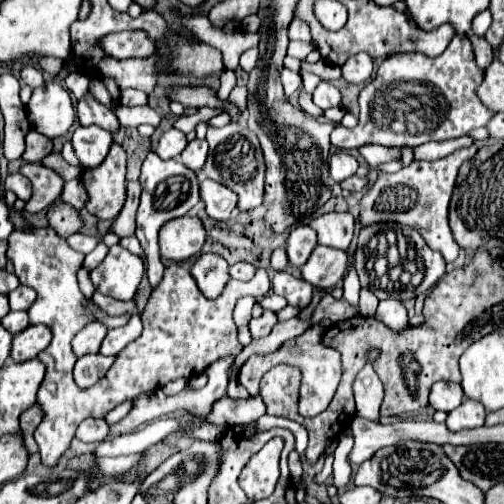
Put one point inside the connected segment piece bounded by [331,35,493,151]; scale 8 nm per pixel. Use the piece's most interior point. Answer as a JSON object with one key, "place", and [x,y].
{"place":[448,83]}

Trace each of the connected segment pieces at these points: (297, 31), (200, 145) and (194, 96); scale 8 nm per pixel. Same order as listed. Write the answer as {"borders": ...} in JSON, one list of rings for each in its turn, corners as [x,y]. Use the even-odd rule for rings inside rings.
{"borders":[[[[293,19],[289,25],[289,39],[291,41],[311,41],[311,31],[303,21]]],[[[195,139],[181,153],[183,165],[187,165],[193,171],[199,171],[205,165],[205,159],[207,159],[207,141]]],[[[195,87],[195,89],[175,89],[171,91],[171,99],[183,103],[185,107],[219,107],[219,109],[227,109],[229,115],[233,117],[233,121],[239,119],[239,111],[235,109],[235,105],[231,105],[229,101],[221,101],[217,97],[215,91],[207,89],[207,87]]]]}

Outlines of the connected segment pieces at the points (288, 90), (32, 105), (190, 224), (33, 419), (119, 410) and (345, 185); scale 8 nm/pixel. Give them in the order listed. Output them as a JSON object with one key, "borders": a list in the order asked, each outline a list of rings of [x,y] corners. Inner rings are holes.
{"borders":[[[[284,68],[281,72],[281,82],[285,89],[285,95],[289,97],[298,91],[302,81],[299,72]]],[[[47,83],[33,91],[27,103],[31,125],[49,139],[61,137],[75,121],[75,109],[67,89],[61,83]]],[[[179,217],[167,221],[159,231],[161,255],[171,261],[183,261],[199,253],[205,243],[205,229],[199,217]]],[[[35,403],[31,409],[27,409],[21,415],[21,431],[23,431],[25,447],[27,447],[29,453],[37,453],[37,445],[35,445],[35,439],[33,439],[33,431],[39,425],[39,421],[43,421],[43,411],[39,409],[39,403]]],[[[127,400],[122,404],[118,405],[114,409],[112,409],[107,415],[104,417],[105,421],[110,425],[119,422],[125,415],[130,411],[133,406],[133,400]]],[[[352,175],[351,177],[345,179],[341,182],[340,186],[344,191],[361,191],[365,185],[369,183],[367,177],[359,177],[359,175]]]]}

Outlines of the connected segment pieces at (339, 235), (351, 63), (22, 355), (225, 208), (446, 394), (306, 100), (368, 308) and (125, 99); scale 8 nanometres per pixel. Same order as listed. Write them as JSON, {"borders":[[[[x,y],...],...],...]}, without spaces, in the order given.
{"borders":[[[[333,211],[333,213],[325,213],[317,219],[313,219],[311,227],[317,231],[319,245],[327,245],[327,247],[345,251],[353,239],[355,217],[349,211],[345,211],[345,213]]],[[[367,53],[353,55],[345,65],[343,65],[343,79],[349,83],[365,83],[371,79],[373,73],[373,59]]],[[[29,325],[25,331],[13,337],[11,359],[15,363],[23,363],[35,359],[51,341],[51,331],[45,325]]],[[[205,179],[201,183],[201,199],[207,207],[207,215],[217,221],[229,219],[233,207],[237,205],[237,193],[213,179]]],[[[439,381],[431,387],[431,395],[429,395],[429,405],[433,409],[439,411],[453,411],[455,407],[459,407],[463,401],[463,389],[457,383],[445,383]]],[[[305,91],[299,95],[299,107],[301,107],[307,115],[313,115],[313,117],[317,117],[317,119],[319,119],[321,113],[323,113],[323,111],[321,111],[313,101],[311,101],[311,95],[305,93]]],[[[361,289],[361,303],[359,303],[359,309],[365,317],[371,317],[377,309],[377,303],[379,299],[375,297],[375,293],[371,293],[371,289]]],[[[126,89],[121,92],[120,103],[129,107],[147,105],[148,95],[136,89]]]]}

